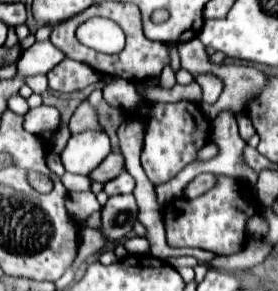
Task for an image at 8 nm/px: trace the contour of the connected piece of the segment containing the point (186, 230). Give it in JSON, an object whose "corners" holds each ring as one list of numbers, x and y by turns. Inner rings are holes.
{"corners":[[219,177,217,185,197,199,185,199,185,209,165,207,163,221,167,231,167,243,171,247,201,247,217,255,231,255,243,249,245,223,257,213,257,201,247,185,241,185,229,177]]}

